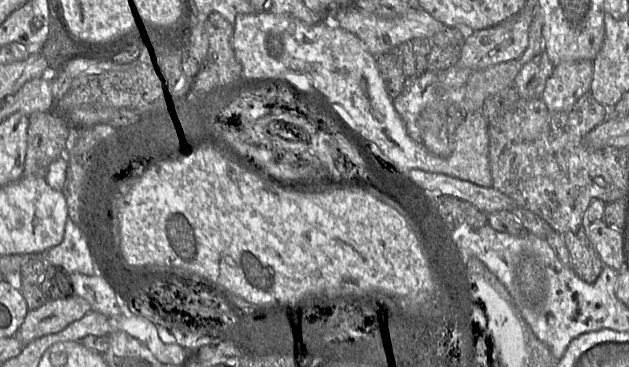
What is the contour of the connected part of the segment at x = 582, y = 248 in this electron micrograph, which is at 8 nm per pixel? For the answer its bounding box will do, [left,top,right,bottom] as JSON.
[563,226,604,283]

